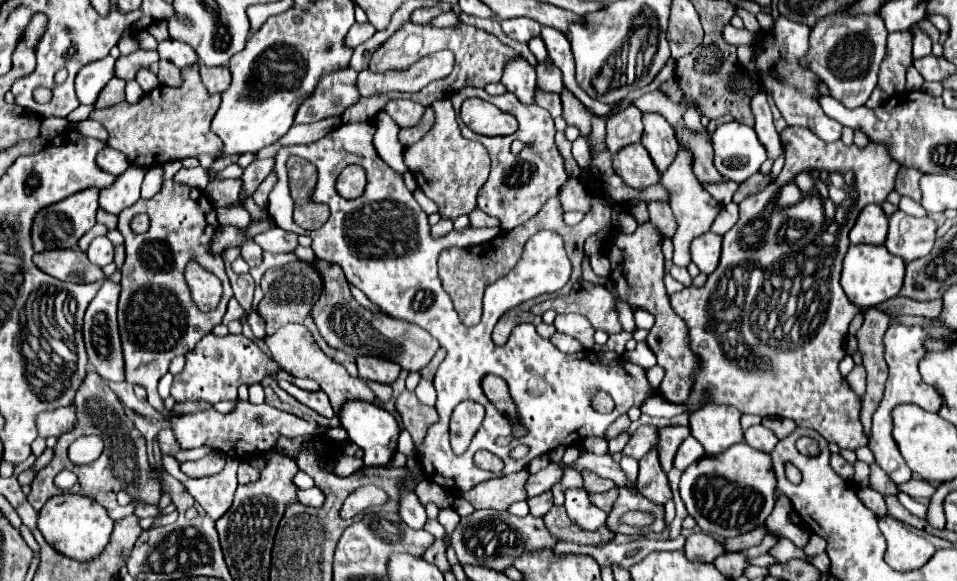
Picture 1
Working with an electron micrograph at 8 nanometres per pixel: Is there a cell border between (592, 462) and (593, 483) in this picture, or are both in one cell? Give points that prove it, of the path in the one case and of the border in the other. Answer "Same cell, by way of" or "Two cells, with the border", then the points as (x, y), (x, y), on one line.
Two cells, with the border (581, 473), (588, 469), (602, 478), (613, 480), (615, 486)

